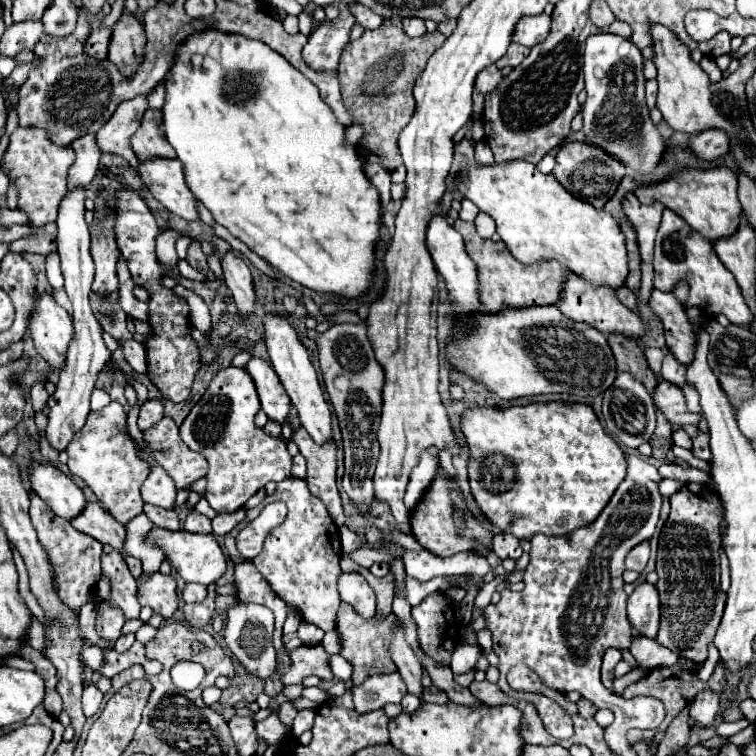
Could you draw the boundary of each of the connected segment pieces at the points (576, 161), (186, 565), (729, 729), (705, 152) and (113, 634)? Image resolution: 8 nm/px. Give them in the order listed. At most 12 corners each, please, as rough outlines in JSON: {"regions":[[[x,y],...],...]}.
{"regions":[[[573,140],[553,174],[595,208],[617,190],[625,168],[599,146]],[[153,526],[161,548],[185,582],[209,586],[227,562],[213,534]],[[749,720],[717,724],[719,736],[733,736],[749,726]],[[717,128],[699,132],[691,150],[705,160],[729,152],[729,134]],[[107,602],[99,604],[95,630],[115,644],[125,616]]]}

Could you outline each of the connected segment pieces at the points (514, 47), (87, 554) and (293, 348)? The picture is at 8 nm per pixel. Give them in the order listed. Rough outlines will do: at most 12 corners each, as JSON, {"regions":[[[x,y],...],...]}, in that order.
{"regions":[[[513,42],[495,62],[499,68],[517,66],[529,54],[527,46]],[[37,494],[29,514],[55,564],[59,598],[79,610],[101,578],[101,542]],[[265,314],[271,366],[317,444],[331,410],[297,330]]]}

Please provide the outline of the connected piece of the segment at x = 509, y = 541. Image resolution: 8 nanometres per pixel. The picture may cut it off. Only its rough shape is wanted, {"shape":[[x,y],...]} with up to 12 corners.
{"shape":[[511,534],[493,538],[493,552],[505,558],[523,554],[519,540]]}

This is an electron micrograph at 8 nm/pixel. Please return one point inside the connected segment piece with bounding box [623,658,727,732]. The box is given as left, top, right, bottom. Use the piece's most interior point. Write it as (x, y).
(677, 686)

